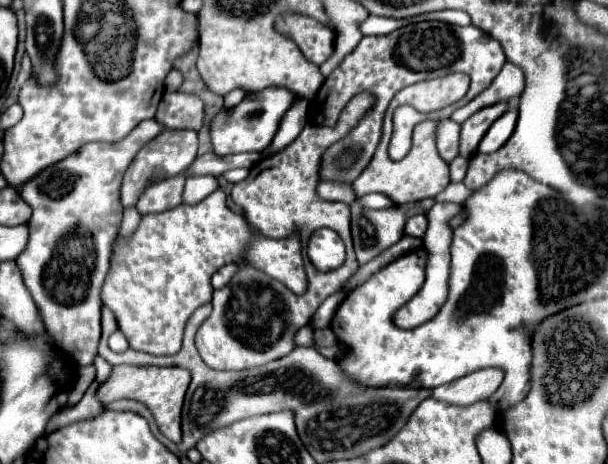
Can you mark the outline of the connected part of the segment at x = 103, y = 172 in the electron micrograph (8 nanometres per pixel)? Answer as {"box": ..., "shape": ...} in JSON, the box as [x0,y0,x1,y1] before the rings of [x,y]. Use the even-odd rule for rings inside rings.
{"box":[16,119,162,367],"shape":[[[154,119],[142,121],[134,131],[118,143],[86,143],[86,149],[68,155],[60,163],[46,167],[40,175],[32,177],[24,187],[18,187],[18,195],[32,207],[30,219],[30,239],[26,249],[16,257],[16,265],[22,273],[22,281],[28,287],[38,313],[46,325],[48,335],[54,339],[56,347],[72,355],[74,361],[84,367],[94,361],[98,341],[100,341],[100,287],[108,273],[110,245],[118,235],[122,223],[122,203],[120,201],[120,183],[122,175],[132,163],[134,155],[158,133],[162,125]]]}

